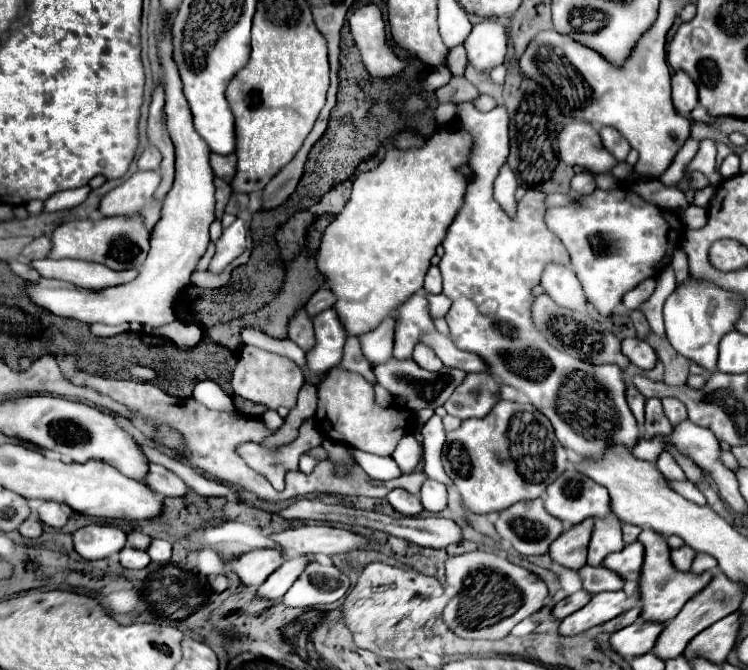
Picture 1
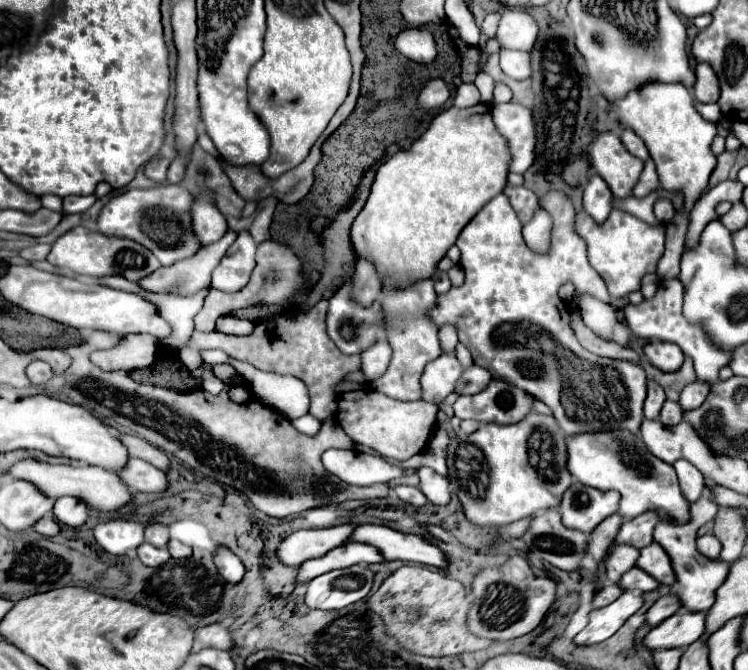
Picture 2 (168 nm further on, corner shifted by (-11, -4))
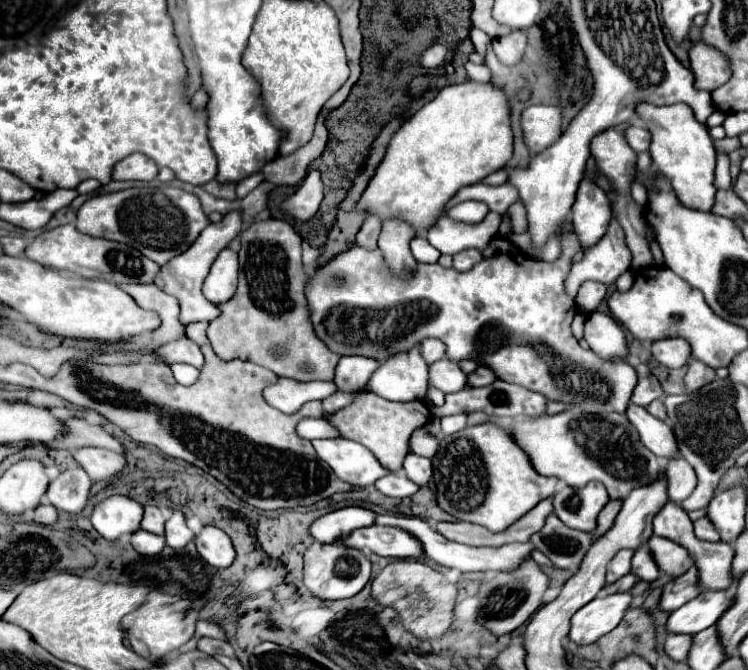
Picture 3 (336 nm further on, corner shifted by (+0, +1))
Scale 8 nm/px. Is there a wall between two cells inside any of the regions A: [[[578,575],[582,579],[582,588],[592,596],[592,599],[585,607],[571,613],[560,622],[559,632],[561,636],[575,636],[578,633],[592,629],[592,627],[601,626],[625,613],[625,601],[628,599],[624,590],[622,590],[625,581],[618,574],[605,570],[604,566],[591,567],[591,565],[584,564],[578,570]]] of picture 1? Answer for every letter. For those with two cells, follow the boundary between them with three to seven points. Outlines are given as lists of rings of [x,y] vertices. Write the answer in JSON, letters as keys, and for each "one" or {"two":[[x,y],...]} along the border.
{"A":{"two":[[621,590],[596,592],[592,596]]}}

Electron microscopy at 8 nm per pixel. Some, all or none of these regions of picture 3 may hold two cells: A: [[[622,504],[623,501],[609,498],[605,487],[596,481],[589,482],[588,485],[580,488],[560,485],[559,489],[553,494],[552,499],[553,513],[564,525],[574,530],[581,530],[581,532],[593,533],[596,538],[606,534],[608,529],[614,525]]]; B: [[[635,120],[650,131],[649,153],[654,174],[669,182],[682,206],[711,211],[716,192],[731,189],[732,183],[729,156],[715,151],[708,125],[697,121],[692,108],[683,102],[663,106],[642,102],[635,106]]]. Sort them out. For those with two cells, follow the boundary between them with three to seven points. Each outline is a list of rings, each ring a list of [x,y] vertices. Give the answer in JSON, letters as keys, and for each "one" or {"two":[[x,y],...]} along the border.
{"A":{"two":[[611,499],[598,512],[593,532]]},"B":{"two":[[717,153],[713,177],[713,186],[716,191]]}}

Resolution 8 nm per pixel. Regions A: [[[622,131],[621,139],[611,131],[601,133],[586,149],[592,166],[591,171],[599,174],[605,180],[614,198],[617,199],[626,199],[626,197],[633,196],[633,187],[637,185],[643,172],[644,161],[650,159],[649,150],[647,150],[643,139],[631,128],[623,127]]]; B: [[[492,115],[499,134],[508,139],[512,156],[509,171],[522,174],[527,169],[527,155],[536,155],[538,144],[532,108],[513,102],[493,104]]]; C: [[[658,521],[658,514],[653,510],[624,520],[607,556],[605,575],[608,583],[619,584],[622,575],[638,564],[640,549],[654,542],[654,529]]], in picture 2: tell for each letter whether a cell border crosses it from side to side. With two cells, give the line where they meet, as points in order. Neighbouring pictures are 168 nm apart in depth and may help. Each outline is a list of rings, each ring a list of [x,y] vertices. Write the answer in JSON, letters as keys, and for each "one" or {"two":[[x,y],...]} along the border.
{"A":{"two":[[621,139],[622,144],[643,161]]},"B":"one","C":{"two":[[614,545],[622,543],[632,544],[639,549]]}}

